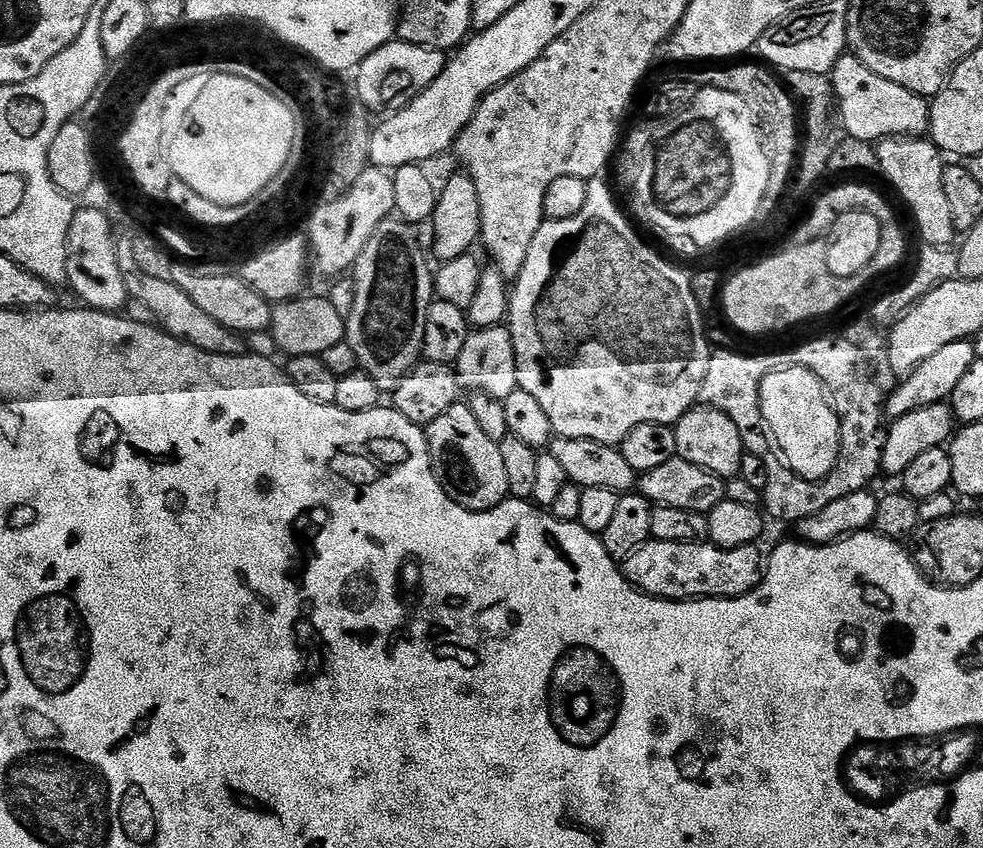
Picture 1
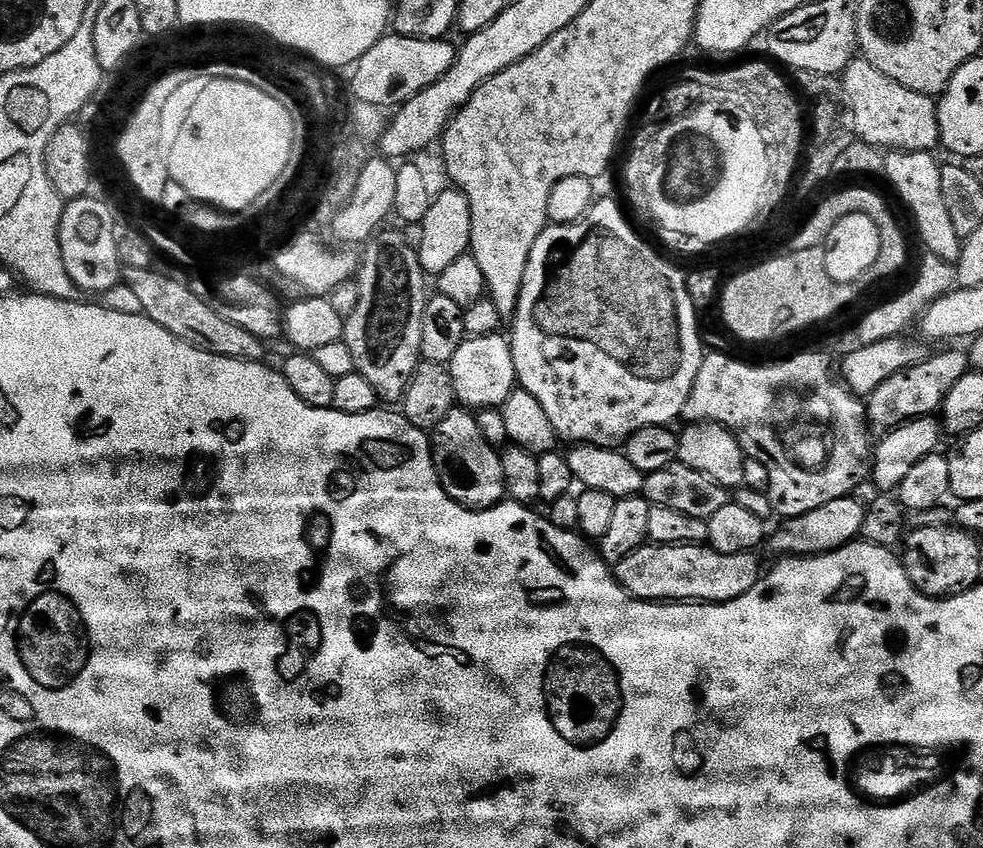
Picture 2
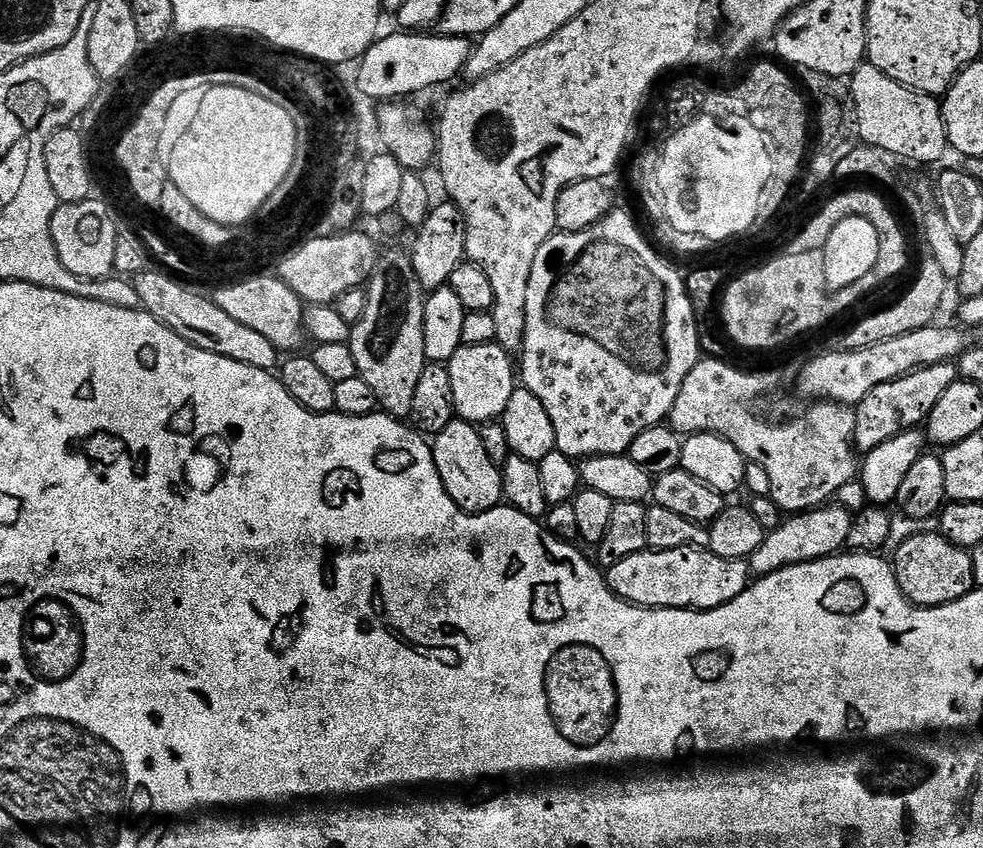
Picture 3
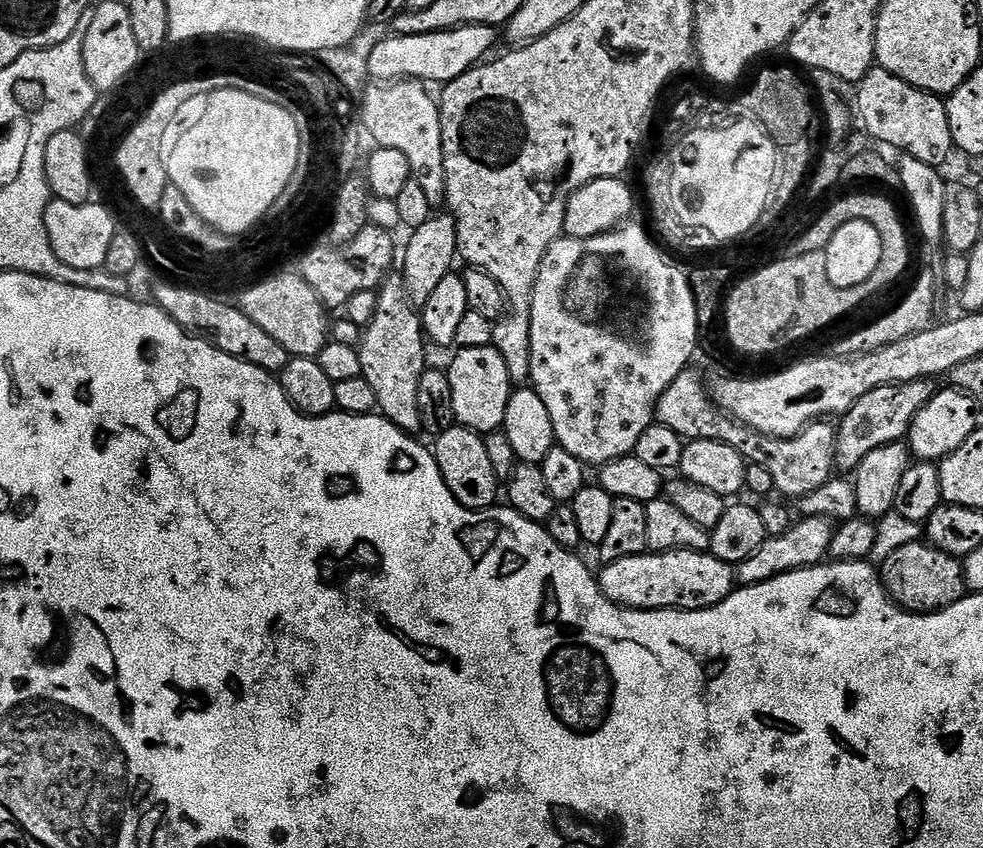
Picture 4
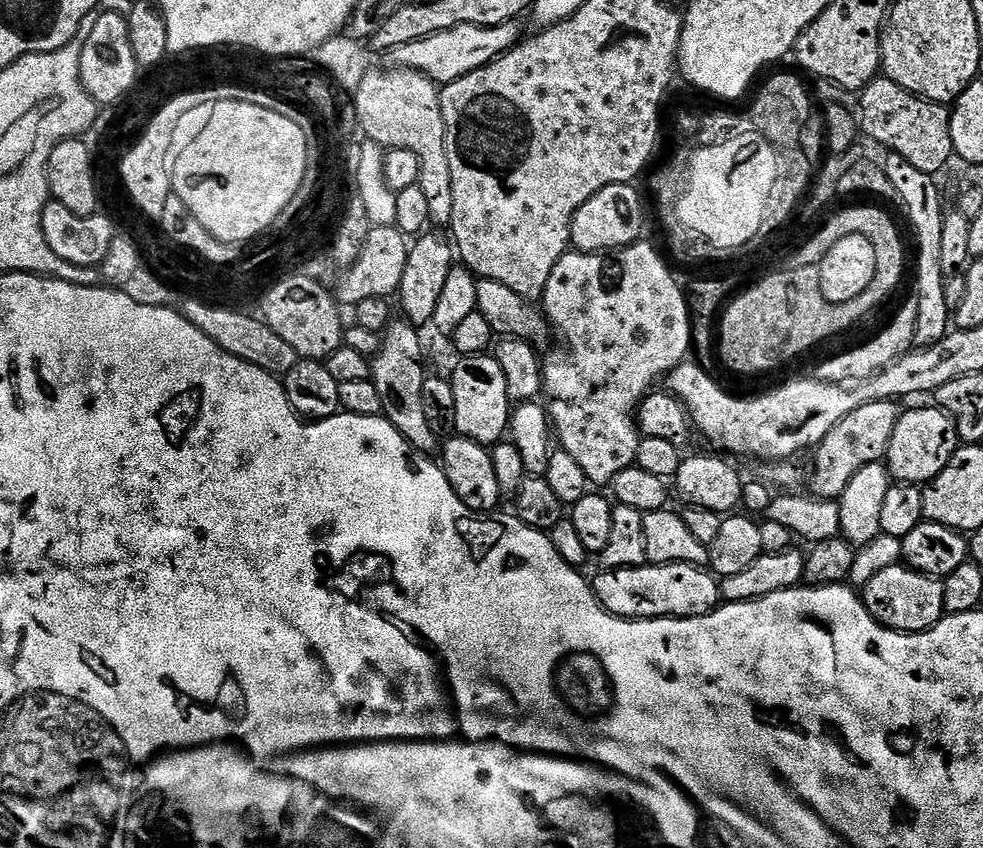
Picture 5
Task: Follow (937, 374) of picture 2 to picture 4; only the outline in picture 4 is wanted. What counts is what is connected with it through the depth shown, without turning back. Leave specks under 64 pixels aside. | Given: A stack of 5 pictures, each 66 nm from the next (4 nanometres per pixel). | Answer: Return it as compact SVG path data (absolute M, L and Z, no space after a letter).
M935 379L915 380L905 384L887 384L870 390L848 412L843 413L836 428L835 467L844 474L855 473L856 467L874 450L901 441L909 430L918 410L936 395L938 385Z

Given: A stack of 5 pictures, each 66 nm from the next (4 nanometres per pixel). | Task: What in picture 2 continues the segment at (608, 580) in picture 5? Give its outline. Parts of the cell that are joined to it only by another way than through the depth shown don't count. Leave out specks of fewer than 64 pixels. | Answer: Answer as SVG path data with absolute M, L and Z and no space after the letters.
M651 542L639 548L634 554L630 554L630 558L622 558L622 562L615 565L614 575L618 583L626 589L637 600L650 600L653 602L703 602L706 604L725 604L731 600L737 600L742 594L746 594L757 582L760 581L762 575L762 567L760 568L759 555L756 552L743 552L742 554L718 554L713 548L702 544L653 544Z

